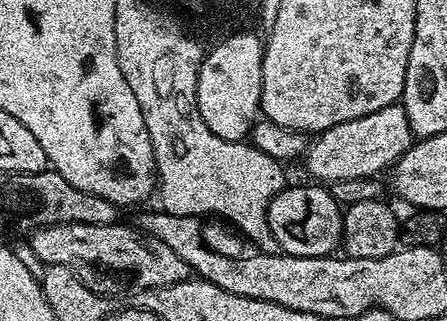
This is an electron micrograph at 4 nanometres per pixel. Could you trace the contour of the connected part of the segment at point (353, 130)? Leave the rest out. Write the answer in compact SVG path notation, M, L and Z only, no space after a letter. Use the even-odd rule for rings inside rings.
M392 103L378 113L370 113L354 121L342 121L330 129L319 132L307 144L306 160L313 180L325 184L348 183L351 179L368 179L379 171L387 172L412 148L414 136L410 121L400 103Z

